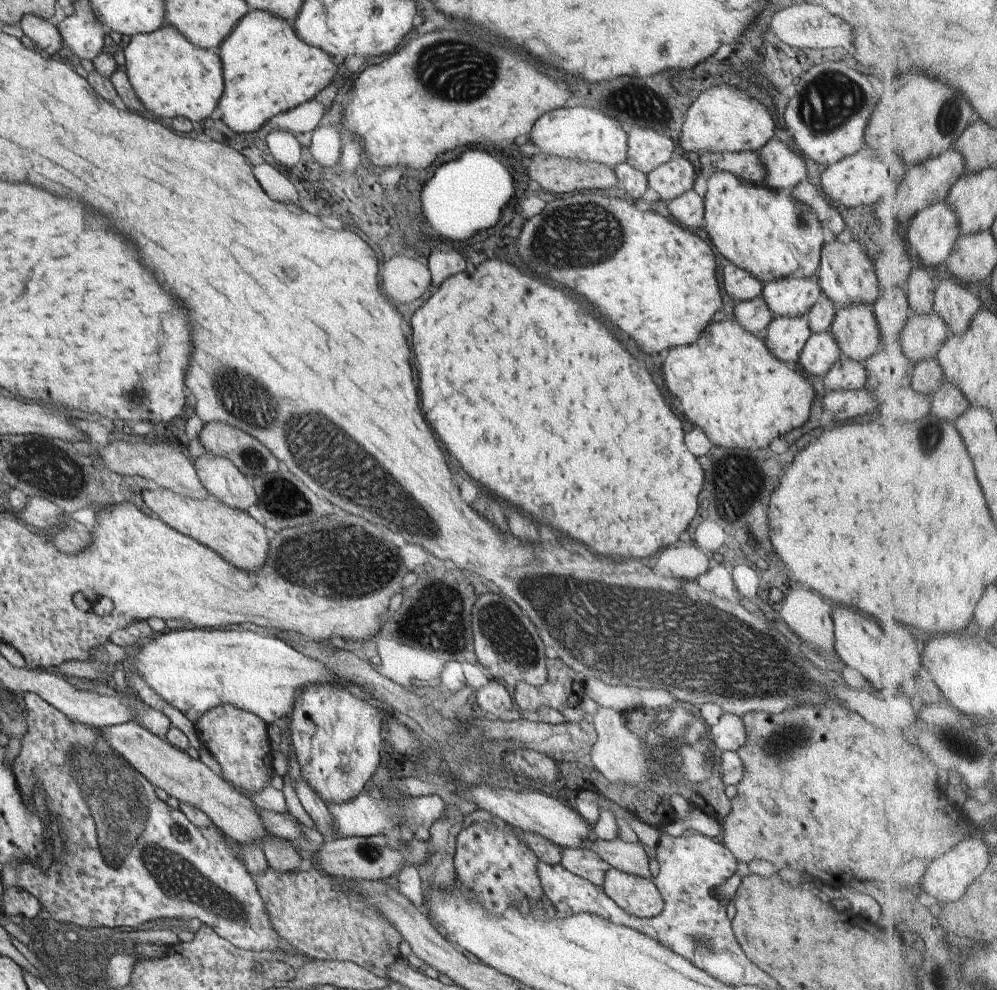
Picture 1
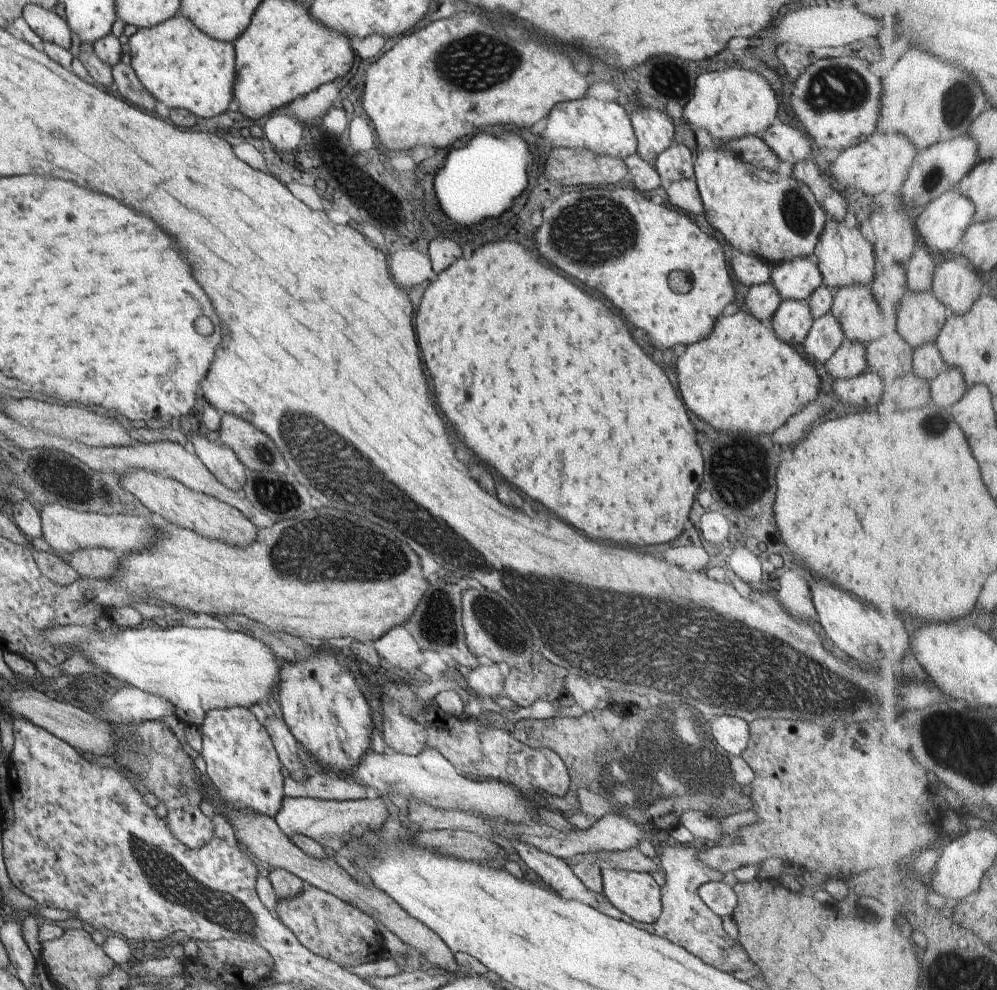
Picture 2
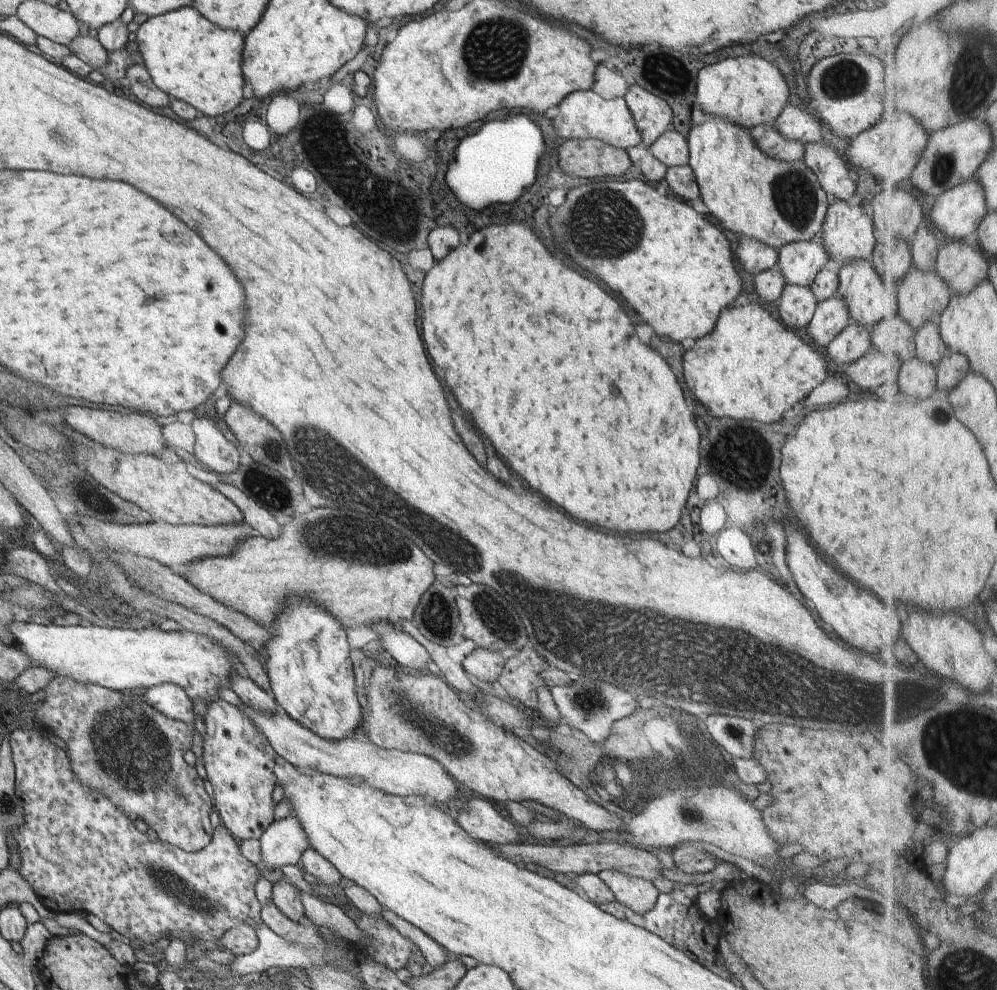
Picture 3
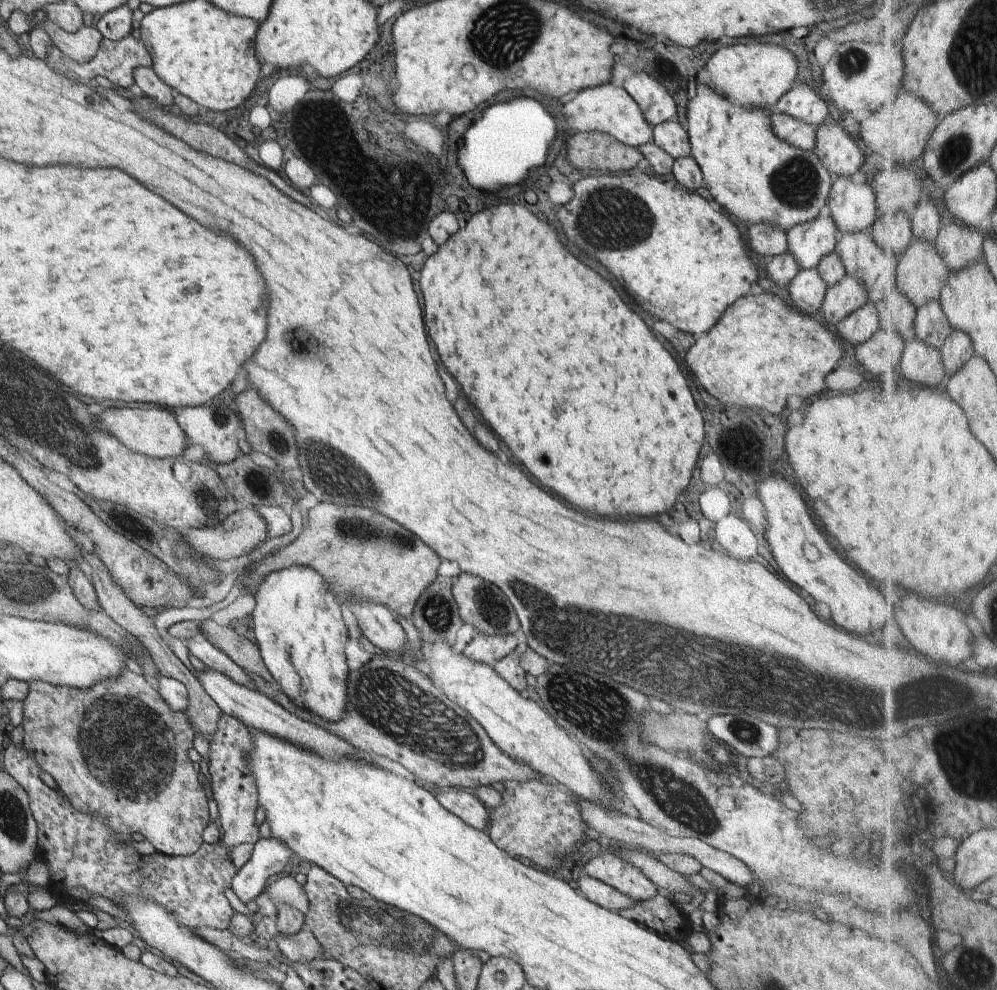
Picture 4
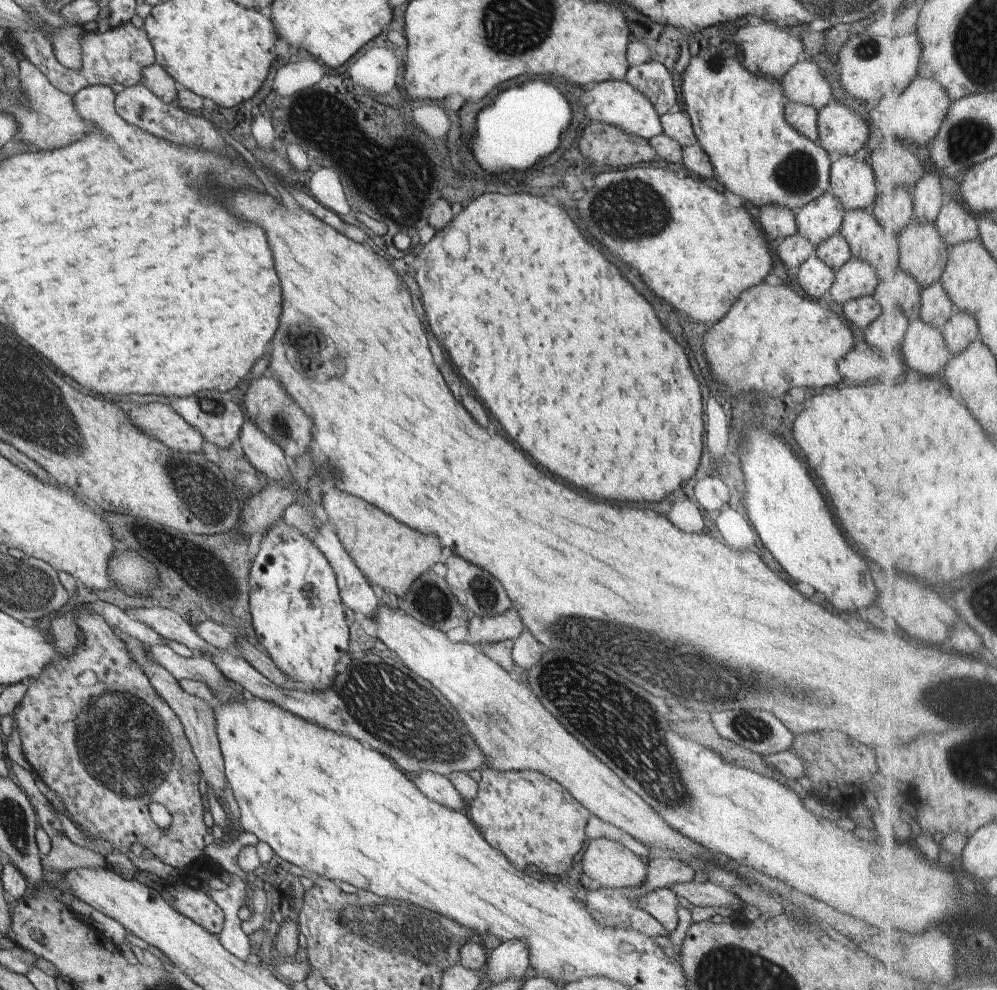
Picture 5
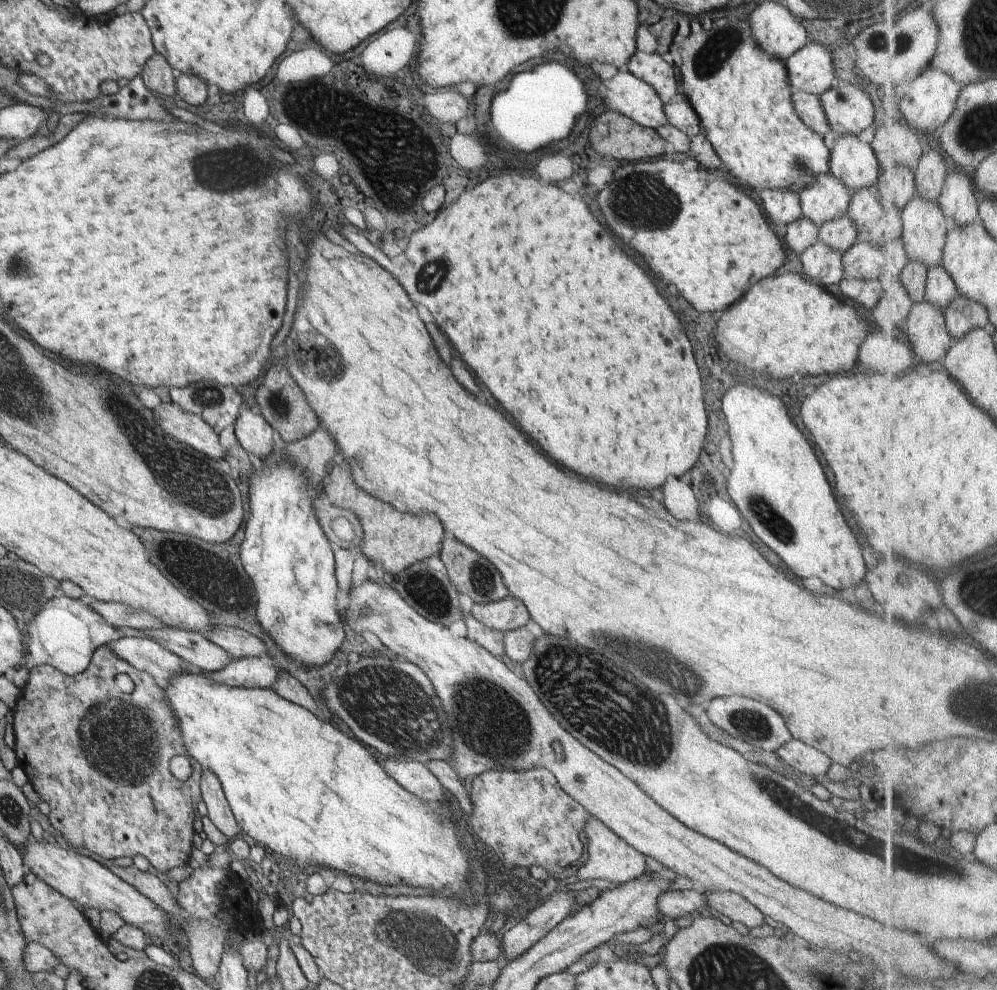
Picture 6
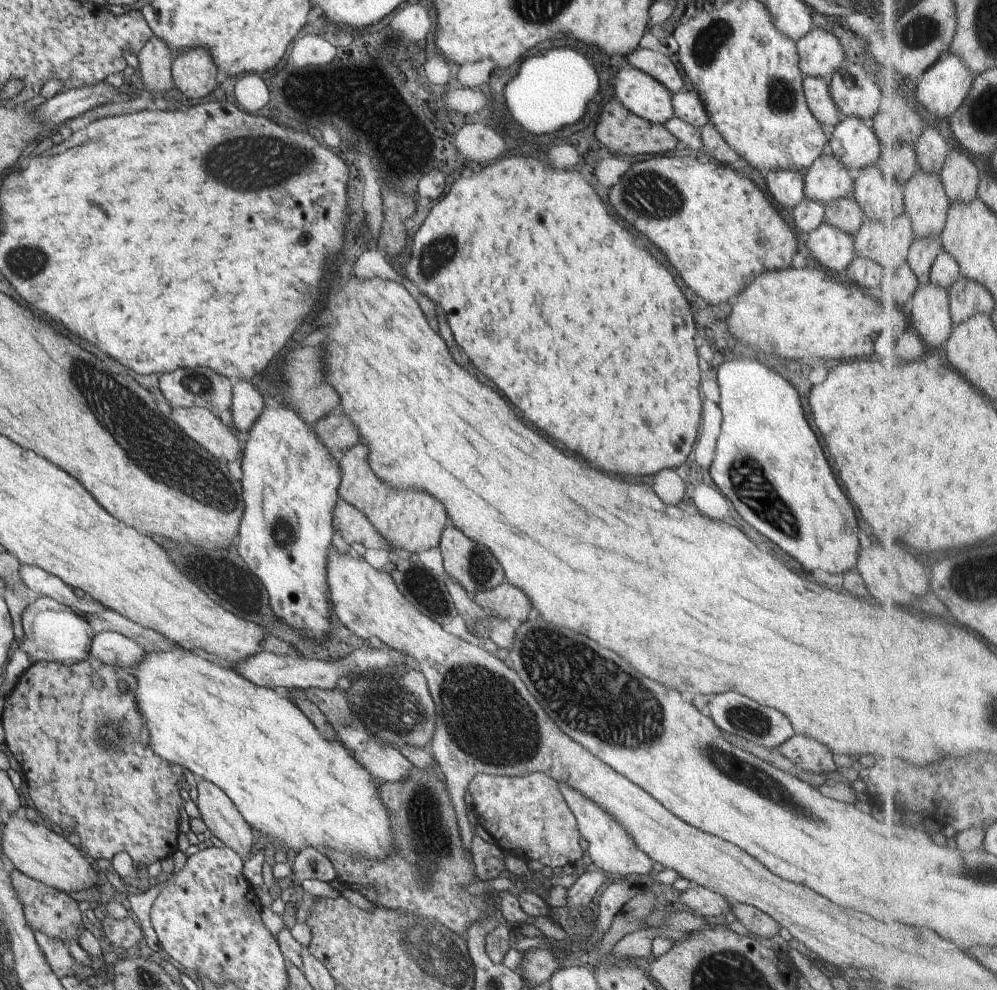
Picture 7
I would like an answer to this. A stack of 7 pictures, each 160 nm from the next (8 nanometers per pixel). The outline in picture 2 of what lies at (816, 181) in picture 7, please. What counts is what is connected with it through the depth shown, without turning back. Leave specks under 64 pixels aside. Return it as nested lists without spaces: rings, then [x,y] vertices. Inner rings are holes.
[[[800,256],[773,265],[772,284],[782,300],[804,300],[823,284],[821,272],[814,257]]]

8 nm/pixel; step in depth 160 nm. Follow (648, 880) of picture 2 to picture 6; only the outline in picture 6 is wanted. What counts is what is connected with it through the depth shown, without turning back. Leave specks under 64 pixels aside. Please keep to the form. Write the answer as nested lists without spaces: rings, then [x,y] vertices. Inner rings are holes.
[[[592,817],[585,826],[588,837],[588,862],[582,866],[576,876],[576,880],[600,879],[606,882],[614,882],[621,885],[641,877],[647,870],[646,858],[635,848],[632,848],[625,840],[622,840],[614,831],[611,831],[605,824]]]

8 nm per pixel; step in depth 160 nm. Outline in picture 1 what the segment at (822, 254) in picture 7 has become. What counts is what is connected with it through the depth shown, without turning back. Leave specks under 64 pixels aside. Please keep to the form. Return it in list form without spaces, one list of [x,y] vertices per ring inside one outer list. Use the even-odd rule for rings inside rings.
[[[804,313],[797,317],[772,319],[763,341],[778,360],[794,367],[810,335],[807,313]]]

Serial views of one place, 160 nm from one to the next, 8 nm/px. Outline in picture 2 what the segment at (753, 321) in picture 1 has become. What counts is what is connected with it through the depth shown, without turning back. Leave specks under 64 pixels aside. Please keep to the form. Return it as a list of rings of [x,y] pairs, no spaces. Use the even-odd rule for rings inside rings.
[[[768,280],[765,284],[754,284],[750,286],[744,304],[749,314],[760,321],[769,322],[780,306],[782,298],[778,294],[778,290],[774,288],[772,280]]]

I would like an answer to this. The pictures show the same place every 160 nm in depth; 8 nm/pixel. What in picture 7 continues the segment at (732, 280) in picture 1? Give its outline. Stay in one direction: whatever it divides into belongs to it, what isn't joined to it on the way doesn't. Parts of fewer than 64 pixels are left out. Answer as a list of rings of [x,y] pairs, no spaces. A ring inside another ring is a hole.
[[[770,171],[765,177],[767,192],[772,194],[778,208],[796,208],[805,199],[805,175],[800,171]]]

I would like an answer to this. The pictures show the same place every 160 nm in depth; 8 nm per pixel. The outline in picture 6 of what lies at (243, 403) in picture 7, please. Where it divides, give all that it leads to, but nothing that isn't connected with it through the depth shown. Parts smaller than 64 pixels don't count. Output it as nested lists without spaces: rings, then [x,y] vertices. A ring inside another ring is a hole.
[[[242,405],[234,424],[235,434],[242,448],[260,459],[268,459],[274,451],[274,429],[258,408],[247,409]]]

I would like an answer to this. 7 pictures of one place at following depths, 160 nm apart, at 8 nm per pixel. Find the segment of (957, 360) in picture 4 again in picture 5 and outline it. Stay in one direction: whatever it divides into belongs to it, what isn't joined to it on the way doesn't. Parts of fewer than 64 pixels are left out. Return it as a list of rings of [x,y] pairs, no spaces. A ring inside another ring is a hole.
[[[959,312],[944,330],[949,347],[956,356],[966,352],[981,338],[981,326],[974,315]]]

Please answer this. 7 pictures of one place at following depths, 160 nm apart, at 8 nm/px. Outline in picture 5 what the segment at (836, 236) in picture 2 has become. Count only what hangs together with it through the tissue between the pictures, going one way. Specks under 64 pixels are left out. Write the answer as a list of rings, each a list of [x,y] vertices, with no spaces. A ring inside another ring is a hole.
[[[866,154],[842,155],[832,163],[829,186],[830,194],[843,204],[845,212],[872,209],[880,191]]]

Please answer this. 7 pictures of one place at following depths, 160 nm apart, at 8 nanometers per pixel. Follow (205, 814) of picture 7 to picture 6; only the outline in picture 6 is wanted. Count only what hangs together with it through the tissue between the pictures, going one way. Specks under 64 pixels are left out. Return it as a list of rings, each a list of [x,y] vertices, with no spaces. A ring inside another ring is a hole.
[[[203,769],[200,790],[201,798],[208,809],[208,818],[217,826],[218,830],[228,839],[239,836],[241,828],[230,808],[219,776],[216,776],[212,769]]]

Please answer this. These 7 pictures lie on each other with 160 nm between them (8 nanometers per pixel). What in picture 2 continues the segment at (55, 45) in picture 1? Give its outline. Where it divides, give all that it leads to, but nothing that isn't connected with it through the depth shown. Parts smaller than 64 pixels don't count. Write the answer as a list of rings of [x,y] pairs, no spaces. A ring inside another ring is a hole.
[[[30,4],[23,9],[21,16],[43,42],[52,42],[64,50],[71,48],[72,30],[54,10]]]

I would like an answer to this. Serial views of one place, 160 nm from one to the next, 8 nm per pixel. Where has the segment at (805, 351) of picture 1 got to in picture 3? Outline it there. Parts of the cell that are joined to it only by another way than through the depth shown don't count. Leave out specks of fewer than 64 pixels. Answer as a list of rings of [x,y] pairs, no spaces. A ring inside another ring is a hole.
[[[832,296],[817,305],[815,314],[806,327],[807,338],[812,338],[816,346],[827,348],[851,322],[852,318],[846,304],[838,300],[838,296]]]

